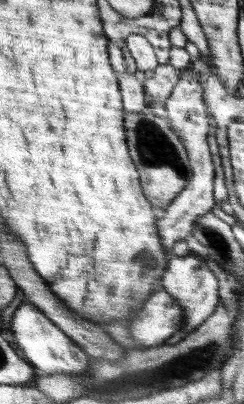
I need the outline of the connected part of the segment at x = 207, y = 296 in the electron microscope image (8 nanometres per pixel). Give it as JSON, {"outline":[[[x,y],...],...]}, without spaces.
{"outline":[[[190,255],[183,258],[181,256],[169,256],[168,268],[163,273],[160,287],[170,296],[174,296],[180,306],[184,308],[184,326],[181,332],[184,334],[196,330],[214,311],[220,301],[218,296],[218,279],[209,267],[201,264],[198,255]]]}

